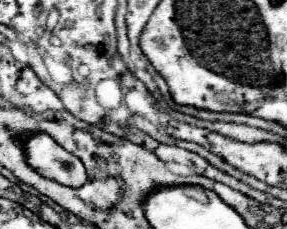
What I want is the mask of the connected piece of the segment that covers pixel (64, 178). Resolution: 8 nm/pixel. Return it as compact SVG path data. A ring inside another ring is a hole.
M48 134L34 136L32 142L26 144L26 156L28 164L36 172L64 186L80 188L88 180L84 164L74 154L56 144Z

